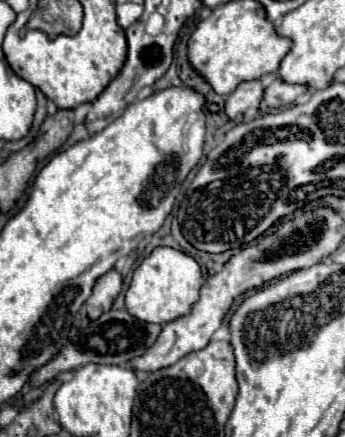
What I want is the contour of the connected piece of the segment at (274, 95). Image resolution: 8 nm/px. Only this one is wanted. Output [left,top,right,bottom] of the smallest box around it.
[264,79,306,109]

